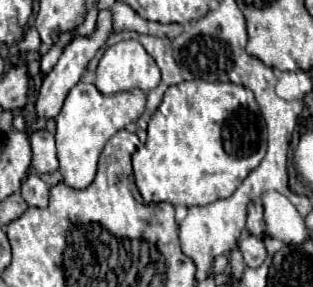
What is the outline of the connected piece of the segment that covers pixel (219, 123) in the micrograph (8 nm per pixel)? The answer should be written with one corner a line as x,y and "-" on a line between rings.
189,80
167,88
161,106
148,122
147,140
132,156
133,176
147,204
171,202
173,206
205,206
219,198
229,198
241,186
245,176
259,166
265,150
265,120
249,88
231,82

